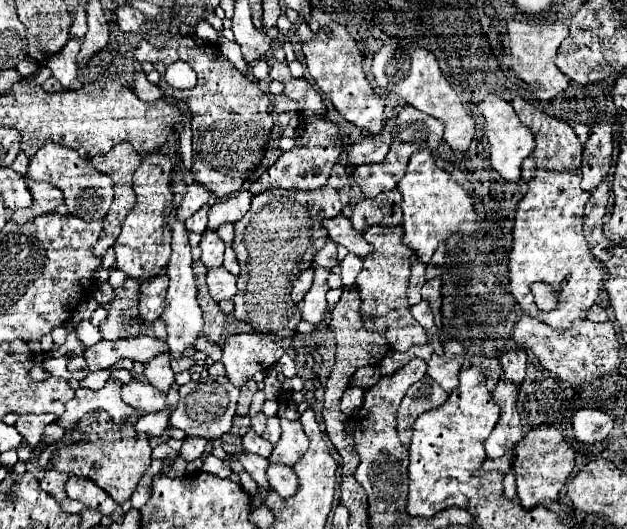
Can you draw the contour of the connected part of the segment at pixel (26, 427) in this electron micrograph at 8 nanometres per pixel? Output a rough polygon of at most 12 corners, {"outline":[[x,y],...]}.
{"outline":[[20,415],[16,429],[32,447],[56,415]]}

